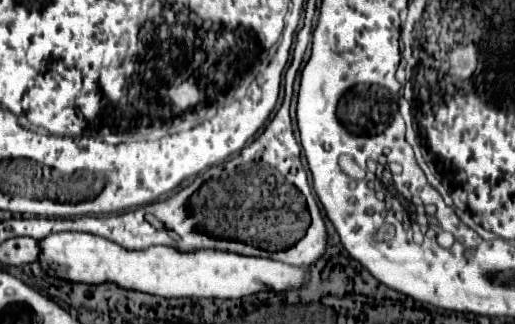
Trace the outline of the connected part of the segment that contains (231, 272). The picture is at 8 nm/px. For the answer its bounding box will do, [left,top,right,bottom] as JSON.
[41,232,305,298]

